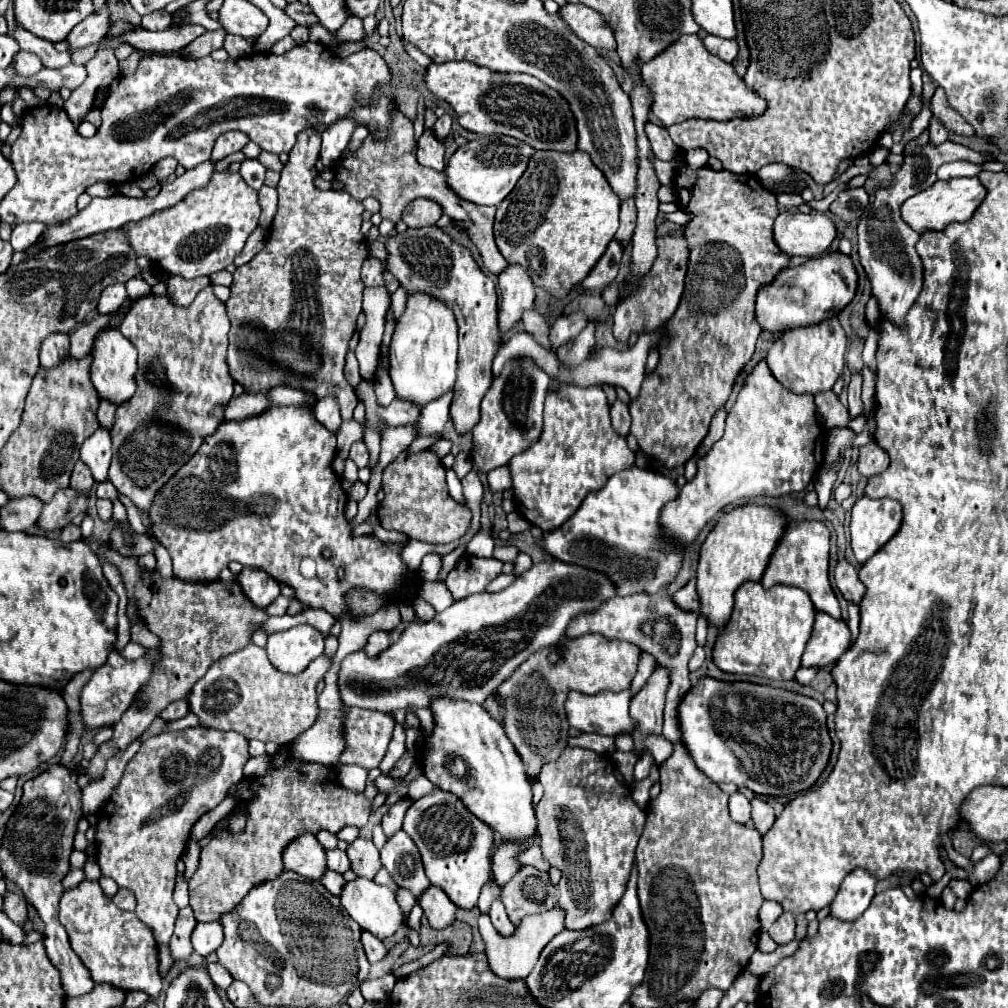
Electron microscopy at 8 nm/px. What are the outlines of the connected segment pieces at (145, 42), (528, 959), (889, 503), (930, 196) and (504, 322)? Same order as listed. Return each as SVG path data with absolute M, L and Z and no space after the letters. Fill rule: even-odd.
M184 25L180 29L164 29L164 31L130 31L118 35L118 39L112 41L112 47L116 49L122 41L128 41L134 49L144 49L144 51L180 51L188 43L200 37L206 29L202 25Z
M554 905L554 909L550 909L550 911L544 911L544 913L538 913L538 915L526 915L526 919L522 919L522 923L516 927L514 935L504 937L504 935L498 935L494 925L490 923L488 914L480 915L478 927L480 935L484 939L484 945L486 945L490 969L498 977L504 977L504 979L526 979L530 975L530 971L534 969L540 951L548 945L548 941L554 935L558 935L564 929L564 919L566 919L566 915L564 915L562 907Z
M862 497L852 507L850 537L852 551L858 563L868 561L888 539L898 531L902 523L902 507L892 499L868 499Z
M956 177L956 179L948 179L948 181L936 181L932 187L928 187L926 191L910 197L908 201L904 201L902 205L902 219L914 227L918 233L926 231L926 229L942 229L948 223L964 223L968 221L974 211L982 205L982 199L986 197L986 189L982 187L978 177Z
M508 265L506 271L498 275L498 285L502 291L498 325L500 333L506 333L520 321L522 311L534 305L534 283L522 267Z

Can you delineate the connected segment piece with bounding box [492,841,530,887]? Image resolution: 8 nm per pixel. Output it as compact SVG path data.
M502 841L498 851L494 853L494 863L492 863L492 875L496 879L496 883L502 887L506 881L512 879L512 875L518 871L518 863L514 859L514 855L520 849L530 847L530 843L512 843L512 841Z

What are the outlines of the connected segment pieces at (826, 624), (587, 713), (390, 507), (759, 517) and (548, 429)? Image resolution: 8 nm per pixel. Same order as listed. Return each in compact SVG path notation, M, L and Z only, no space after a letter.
M816 611L816 621L812 637L802 655L802 665L806 667L826 667L846 653L850 647L852 633L846 619L830 619L824 611Z
M570 691L566 697L566 719L570 727L576 727L584 733L610 737L630 733L634 729L634 721L628 713L630 699L630 691L602 691L598 695L582 695L578 691Z
M430 451L414 455L402 453L394 459L384 469L382 489L386 497L378 505L378 519L388 531L402 531L424 543L450 543L464 537L470 529L470 509L450 497L446 487L446 469Z
M742 505L720 517L716 527L702 543L696 571L700 613L706 617L708 625L714 625L716 629L726 627L732 613L734 591L744 581L760 581L784 527L786 517L766 505Z
M564 385L550 392L545 399L544 429L538 441L532 443L530 451L522 451L522 455L514 455L514 459L510 459L508 469L512 475L514 505L522 517L526 517L532 525L538 525L544 533L550 533L558 529L562 523L566 523L576 513L588 491L602 489L610 475L634 465L634 451L630 451L626 439L612 429L608 411L610 405L602 386Z

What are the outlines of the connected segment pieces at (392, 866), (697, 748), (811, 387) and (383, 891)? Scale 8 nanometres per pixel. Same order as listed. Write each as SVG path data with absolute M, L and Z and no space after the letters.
M398 831L394 837L386 841L386 845L380 851L380 857L394 883L402 889L408 889L416 899L430 885L428 877L424 875L420 853L404 831Z
M702 675L698 687L678 703L678 725L686 751L706 777L748 787L756 795L778 797L808 789L832 751L826 713L816 699L748 681L728 683Z
M826 319L812 327L798 327L798 329L786 329L770 347L768 351L768 367L772 375L790 391L794 393L820 393L832 389L836 379L840 377L844 369L844 355L846 355L846 333L838 321Z
M356 877L354 881L346 881L340 903L362 929L374 933L378 939L394 935L404 921L394 893L370 879Z

